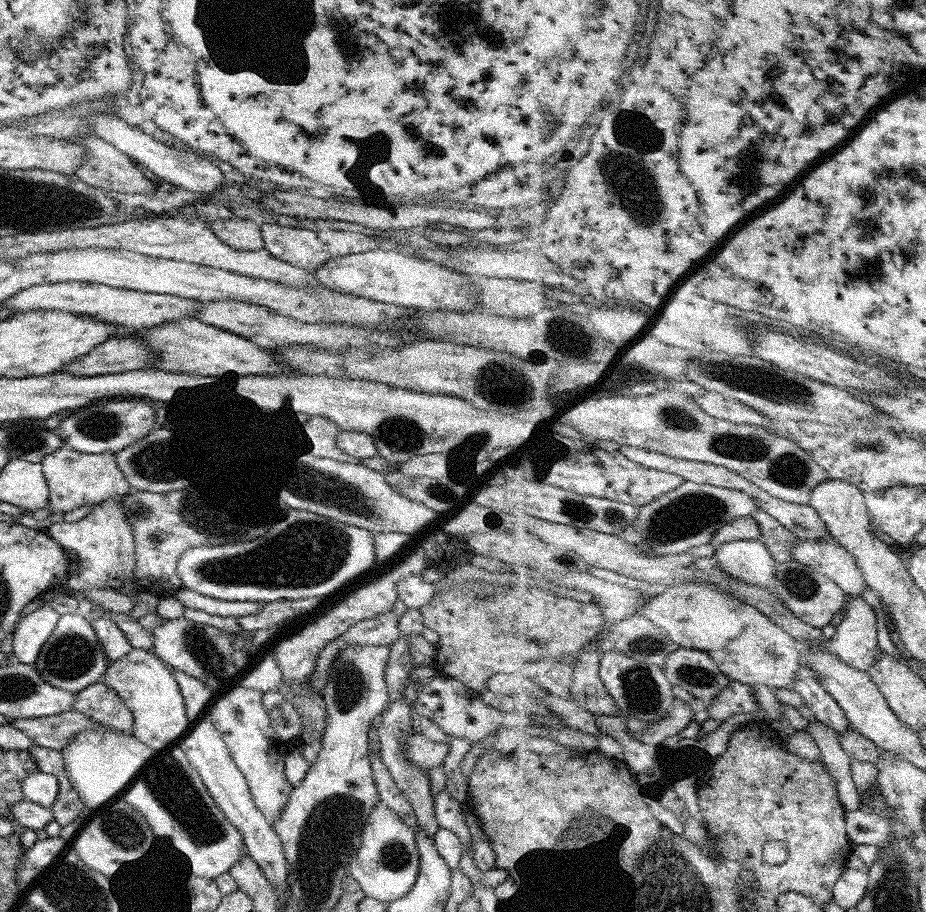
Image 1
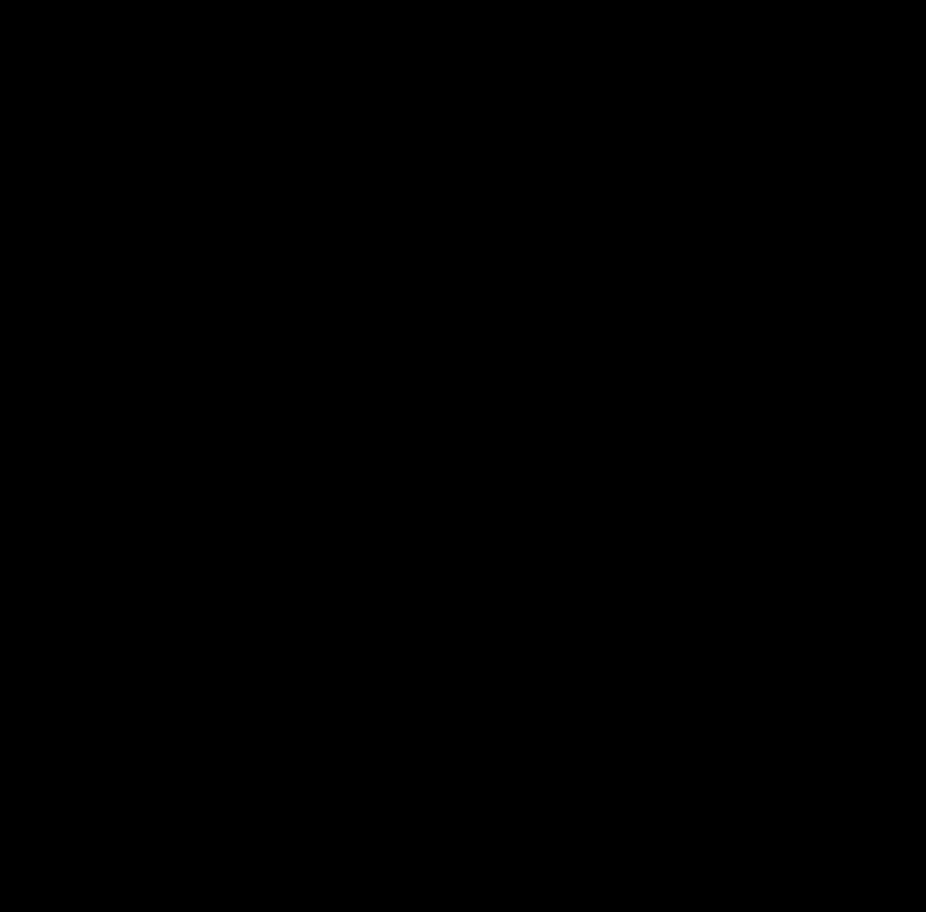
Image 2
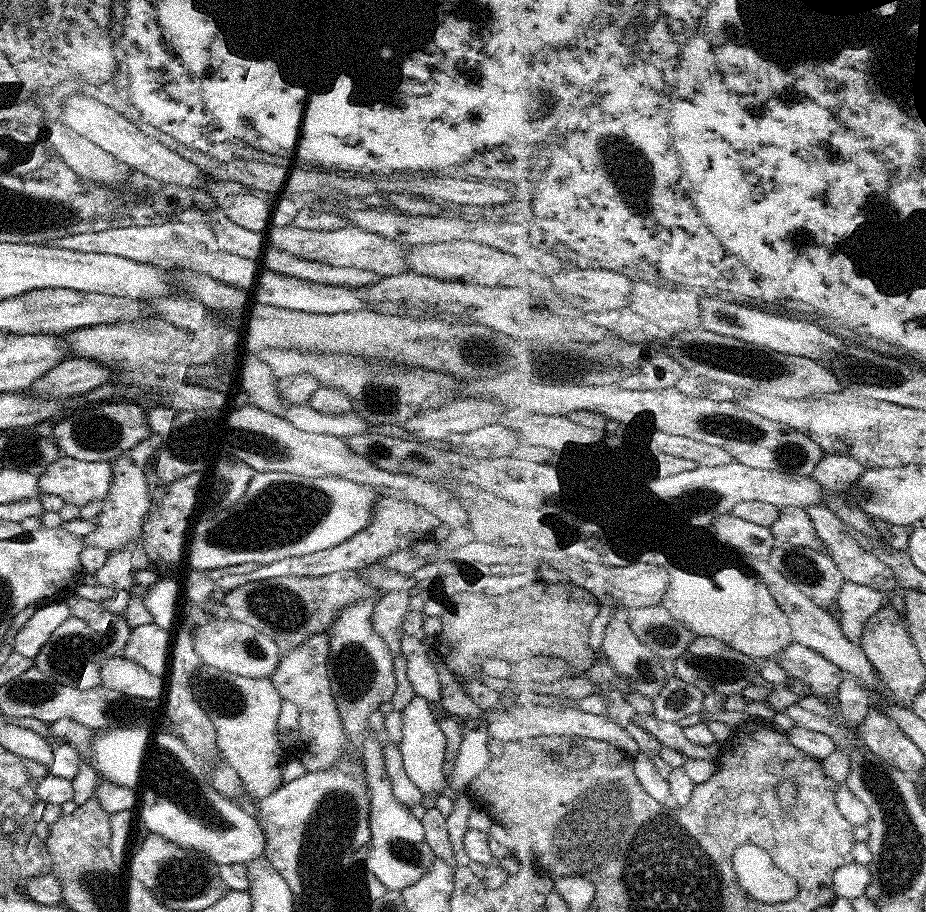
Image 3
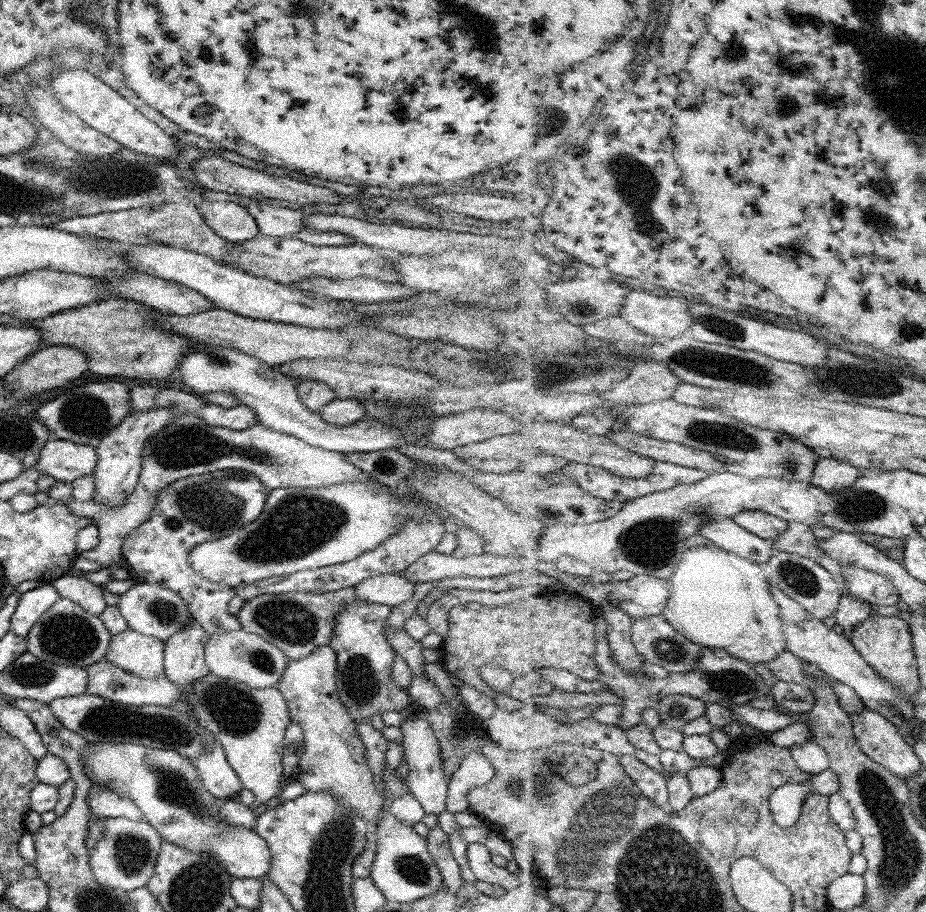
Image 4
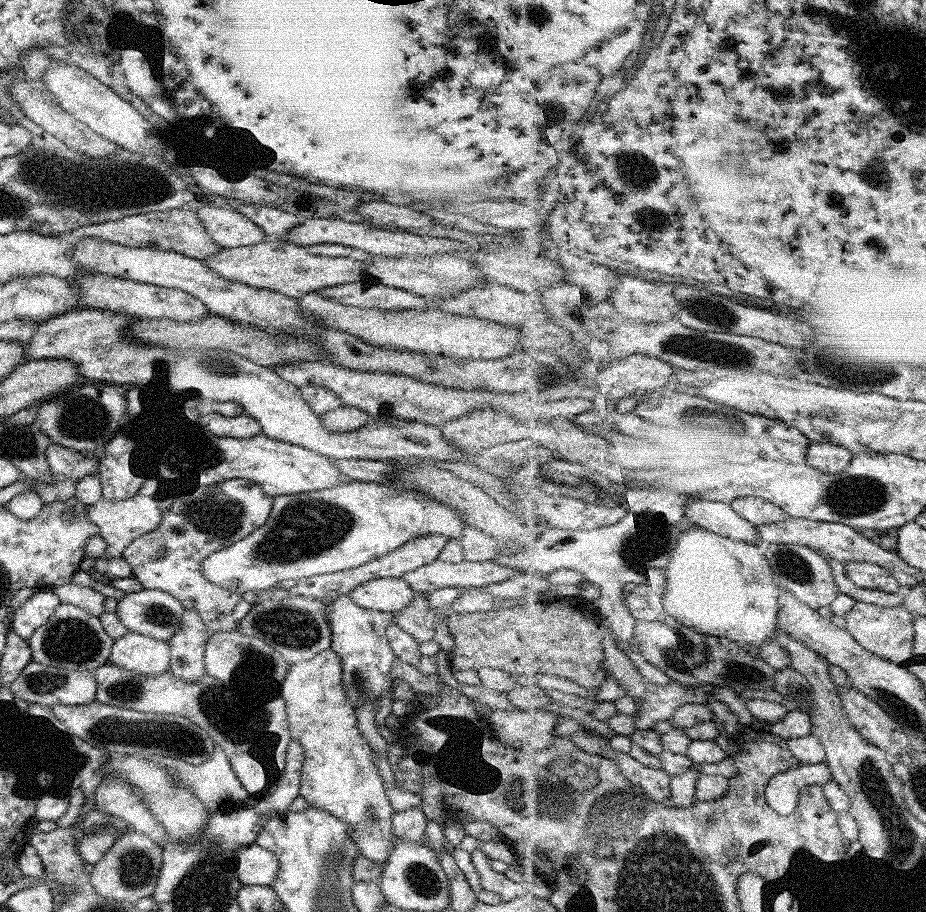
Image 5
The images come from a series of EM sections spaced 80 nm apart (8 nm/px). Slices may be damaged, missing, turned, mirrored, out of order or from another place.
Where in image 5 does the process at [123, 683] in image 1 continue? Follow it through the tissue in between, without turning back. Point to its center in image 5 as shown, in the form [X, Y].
[148, 657]

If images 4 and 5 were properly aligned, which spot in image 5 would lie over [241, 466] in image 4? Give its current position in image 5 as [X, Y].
[244, 475]

